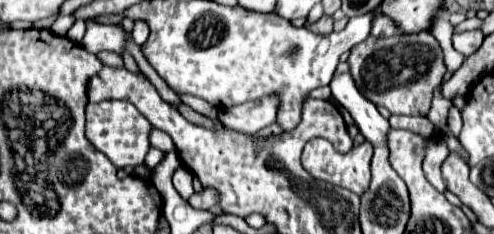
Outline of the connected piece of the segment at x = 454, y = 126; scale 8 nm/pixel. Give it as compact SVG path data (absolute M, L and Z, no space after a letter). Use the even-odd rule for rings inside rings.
M454 106L448 110L448 128L450 128L450 132L452 132L454 136L458 136L460 128L462 128L462 118L460 118L460 112L458 112Z

